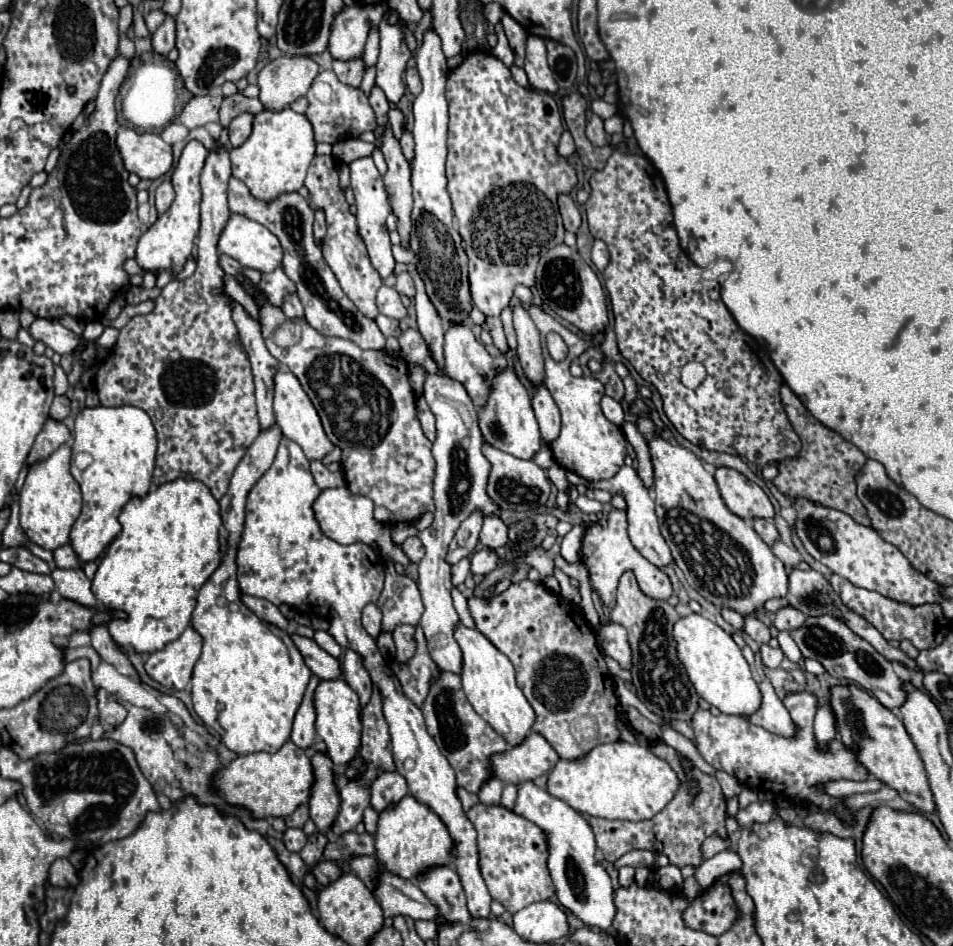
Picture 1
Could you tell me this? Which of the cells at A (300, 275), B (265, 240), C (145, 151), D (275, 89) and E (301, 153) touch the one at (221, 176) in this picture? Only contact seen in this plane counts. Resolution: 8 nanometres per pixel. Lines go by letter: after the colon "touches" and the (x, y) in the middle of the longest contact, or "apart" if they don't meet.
A: touches (227, 196)
B: touches (220, 233)
C: apart
D: apart
E: touches (230, 163)

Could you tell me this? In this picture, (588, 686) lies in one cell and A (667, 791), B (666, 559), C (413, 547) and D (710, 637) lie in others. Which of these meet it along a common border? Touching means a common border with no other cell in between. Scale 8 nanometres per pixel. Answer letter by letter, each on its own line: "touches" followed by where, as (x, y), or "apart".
A: touches (589, 751)
B: apart
C: apart
D: apart

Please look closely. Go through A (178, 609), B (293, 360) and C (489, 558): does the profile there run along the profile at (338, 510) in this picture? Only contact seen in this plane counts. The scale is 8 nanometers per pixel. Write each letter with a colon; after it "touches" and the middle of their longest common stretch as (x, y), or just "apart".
A: apart
B: touches (373, 505)
C: apart

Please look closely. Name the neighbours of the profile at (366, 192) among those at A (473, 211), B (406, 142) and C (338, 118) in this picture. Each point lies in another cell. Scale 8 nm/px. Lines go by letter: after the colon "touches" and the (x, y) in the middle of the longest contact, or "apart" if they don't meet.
A: apart
B: apart
C: apart

